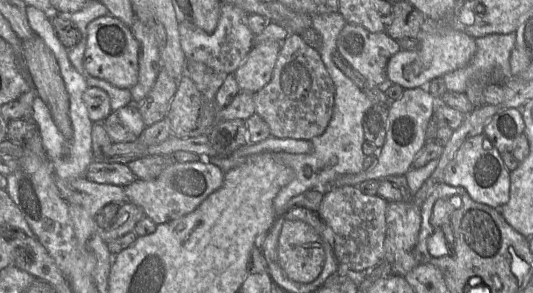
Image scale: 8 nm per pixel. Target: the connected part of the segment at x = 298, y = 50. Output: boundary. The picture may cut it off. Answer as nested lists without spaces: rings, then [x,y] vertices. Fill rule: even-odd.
[[[289,34],[281,43],[271,80],[255,93],[255,113],[269,125],[273,137],[312,140],[326,130],[333,114],[334,99],[335,86],[318,50],[307,44],[300,34]]]

